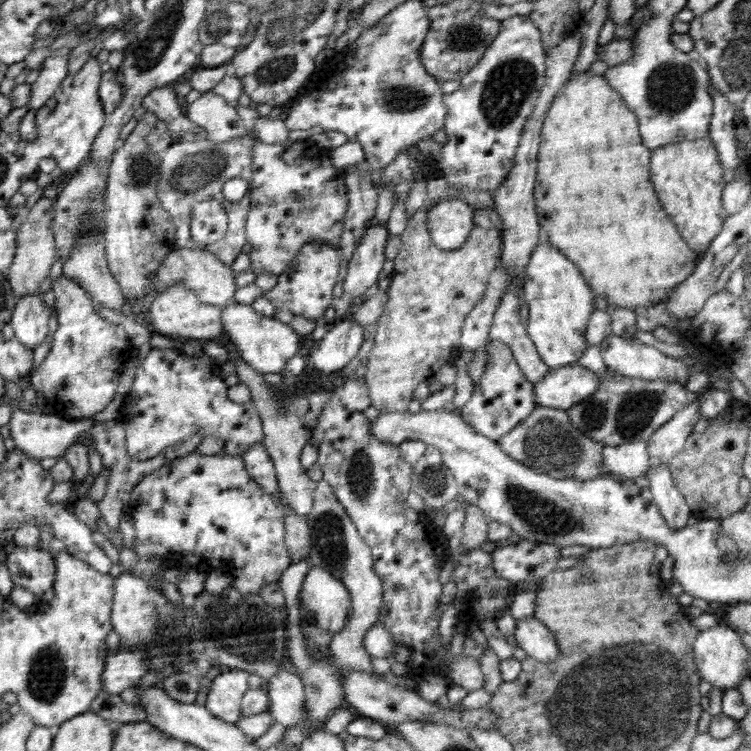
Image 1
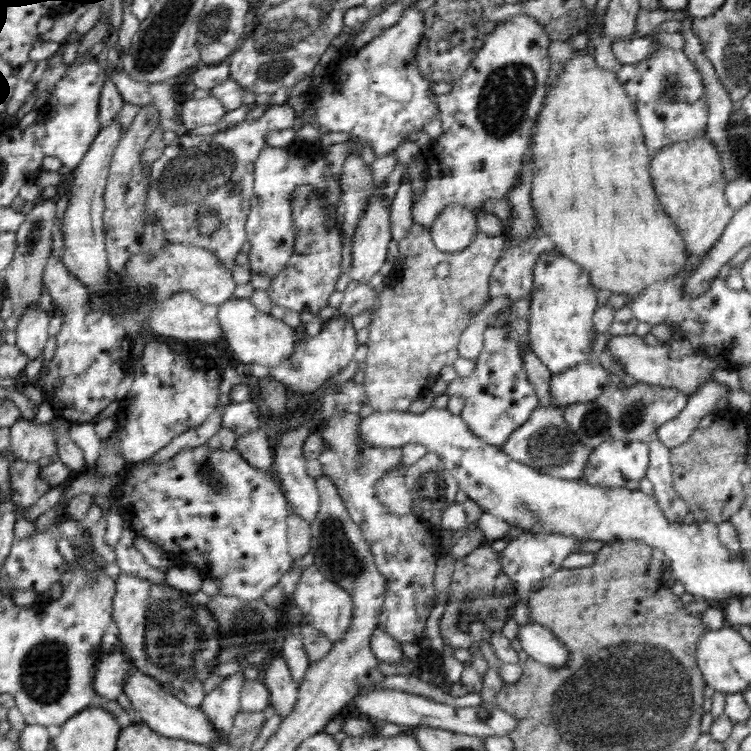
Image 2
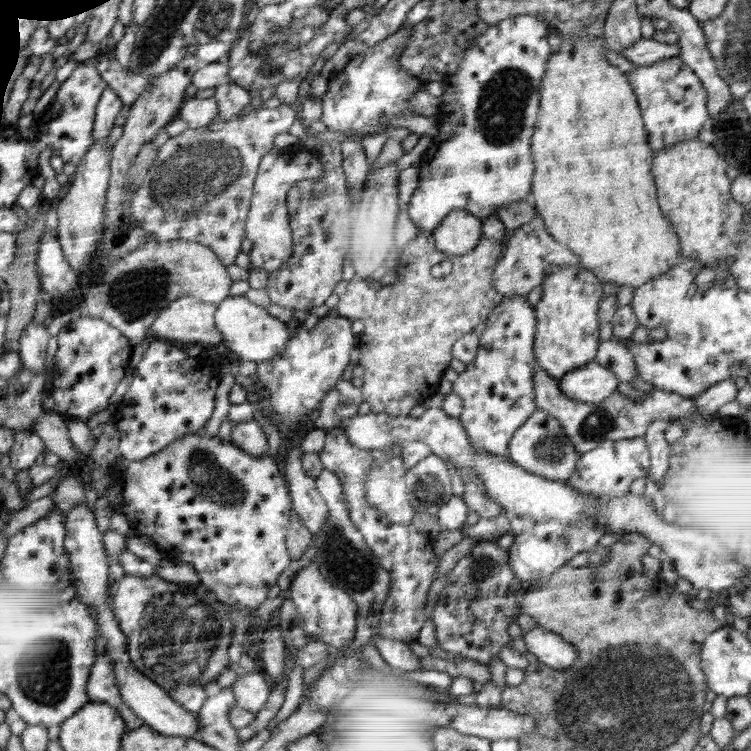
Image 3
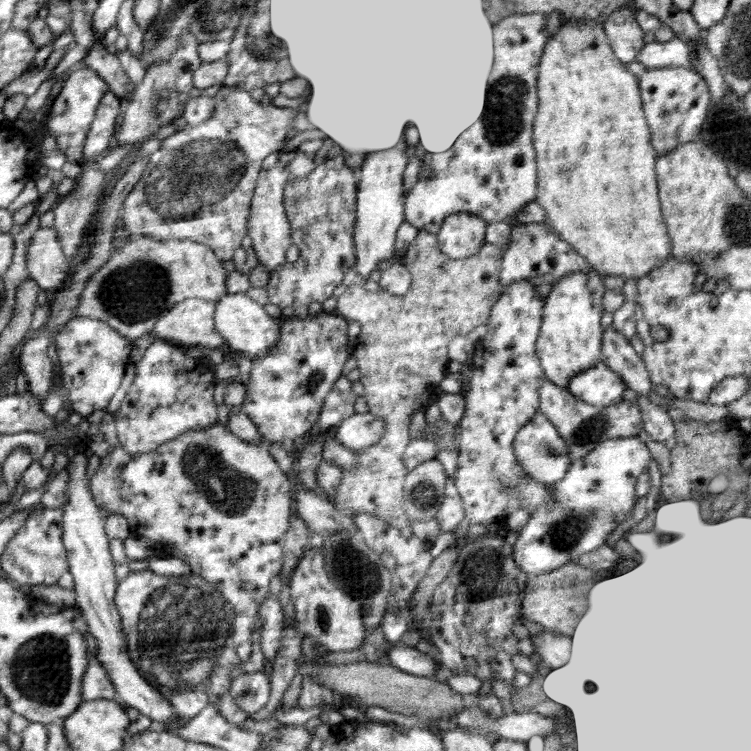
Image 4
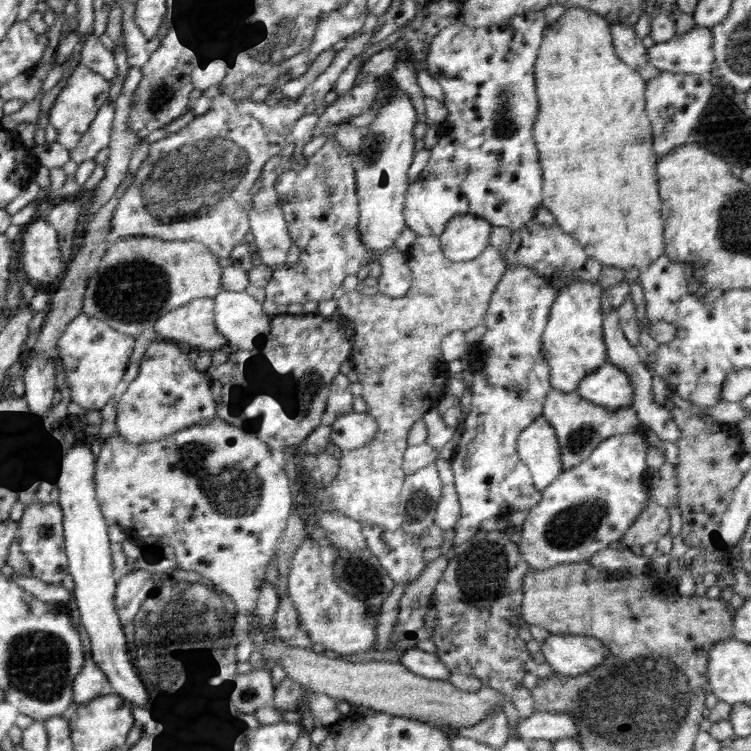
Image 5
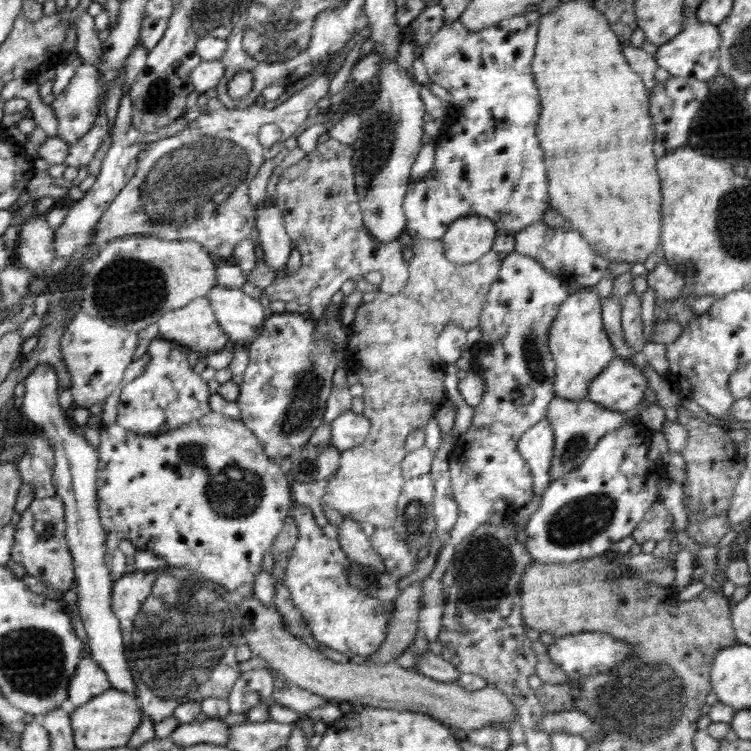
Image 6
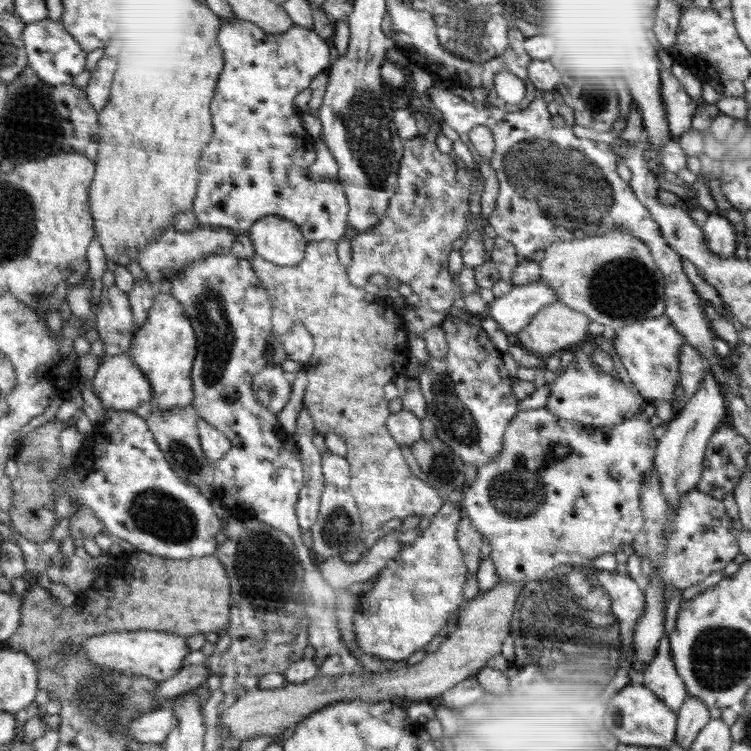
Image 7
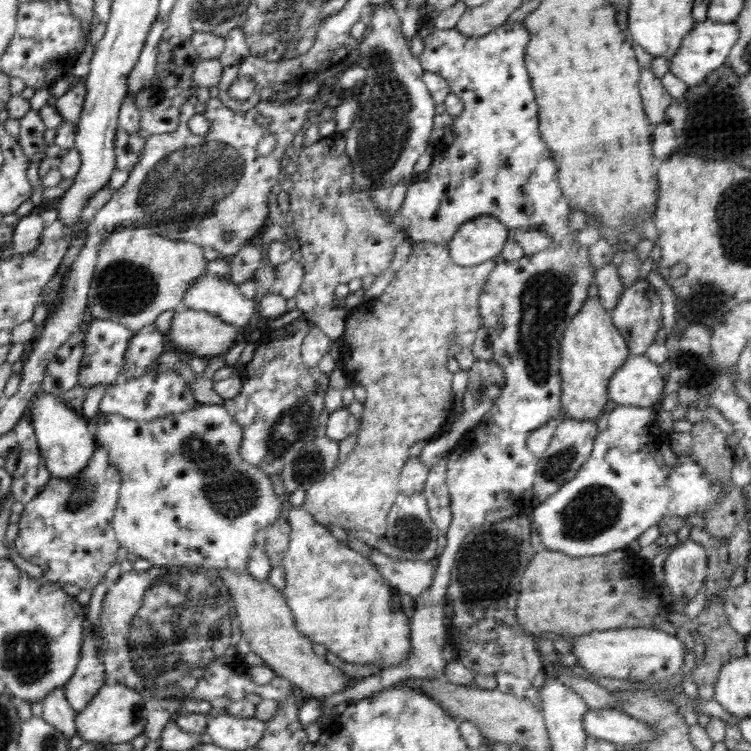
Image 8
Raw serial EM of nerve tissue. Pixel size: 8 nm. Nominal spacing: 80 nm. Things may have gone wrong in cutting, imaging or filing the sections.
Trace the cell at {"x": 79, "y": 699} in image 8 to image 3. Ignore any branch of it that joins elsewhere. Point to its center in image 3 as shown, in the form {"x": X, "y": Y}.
{"x": 103, "y": 686}

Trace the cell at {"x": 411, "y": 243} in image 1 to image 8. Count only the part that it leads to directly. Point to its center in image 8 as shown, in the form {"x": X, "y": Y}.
{"x": 397, "y": 346}

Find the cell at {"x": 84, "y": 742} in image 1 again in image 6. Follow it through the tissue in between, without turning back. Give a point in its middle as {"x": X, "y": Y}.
{"x": 106, "y": 723}

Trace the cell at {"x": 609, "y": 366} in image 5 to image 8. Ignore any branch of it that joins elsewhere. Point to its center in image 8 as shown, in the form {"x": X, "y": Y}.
{"x": 640, "y": 383}

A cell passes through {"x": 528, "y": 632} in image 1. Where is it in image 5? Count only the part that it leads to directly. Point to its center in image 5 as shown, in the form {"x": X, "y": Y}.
{"x": 569, "y": 656}

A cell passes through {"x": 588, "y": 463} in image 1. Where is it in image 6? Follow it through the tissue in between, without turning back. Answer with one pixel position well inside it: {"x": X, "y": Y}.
{"x": 537, "y": 444}

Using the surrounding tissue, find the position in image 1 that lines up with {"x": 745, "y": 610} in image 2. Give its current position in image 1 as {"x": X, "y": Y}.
{"x": 745, "y": 610}

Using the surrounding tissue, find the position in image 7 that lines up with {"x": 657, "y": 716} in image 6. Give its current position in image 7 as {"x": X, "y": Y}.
{"x": 93, "y": 716}

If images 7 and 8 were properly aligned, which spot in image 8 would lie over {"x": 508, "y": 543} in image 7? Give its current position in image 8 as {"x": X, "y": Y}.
{"x": 242, "y": 543}

